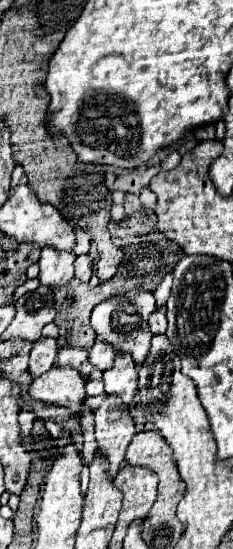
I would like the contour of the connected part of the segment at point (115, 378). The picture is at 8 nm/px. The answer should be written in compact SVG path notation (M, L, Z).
M116 355L114 367L104 371L106 393L118 395L126 405L130 405L136 395L136 389L138 389L136 383L138 383L136 363L132 363L132 359L128 359L128 355Z

